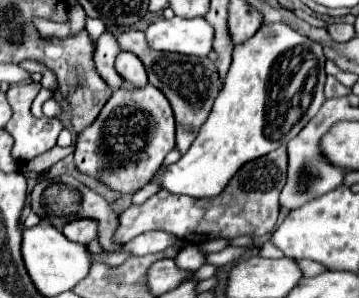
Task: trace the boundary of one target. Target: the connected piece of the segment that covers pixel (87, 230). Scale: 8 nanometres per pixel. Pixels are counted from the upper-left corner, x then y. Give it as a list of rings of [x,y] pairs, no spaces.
[[[75,217],[71,219],[65,229],[63,235],[67,239],[73,239],[77,243],[89,243],[89,239],[97,237],[97,221],[95,219],[87,219],[87,217]]]

